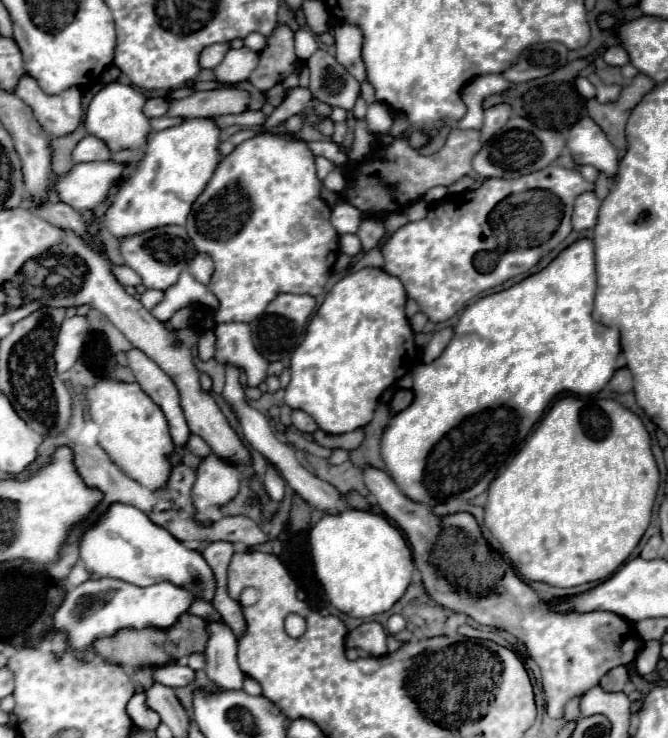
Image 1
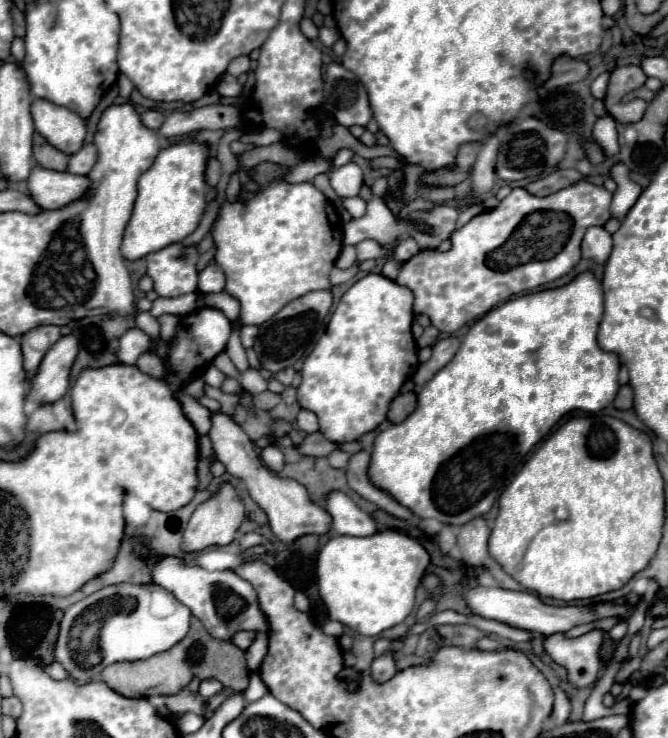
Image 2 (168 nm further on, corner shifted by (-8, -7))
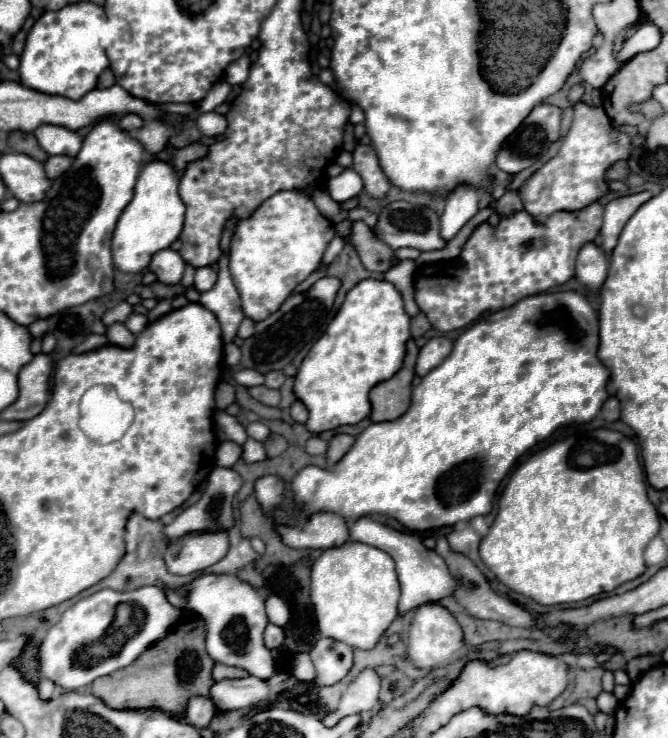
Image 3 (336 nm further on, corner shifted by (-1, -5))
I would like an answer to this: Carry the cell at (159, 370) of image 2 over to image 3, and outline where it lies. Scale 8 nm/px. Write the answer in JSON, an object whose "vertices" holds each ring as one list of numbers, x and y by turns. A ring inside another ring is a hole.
{"vertices":[[116,322,112,326,106,328,106,338,110,344,116,344,116,346,132,346,134,344,134,334,122,324,122,322]]}

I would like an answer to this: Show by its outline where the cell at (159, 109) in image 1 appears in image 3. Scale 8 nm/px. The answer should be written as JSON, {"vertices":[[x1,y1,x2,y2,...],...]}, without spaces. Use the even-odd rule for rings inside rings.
{"vertices":[[126,114,126,116,122,116,122,120,118,122,118,126,120,126,122,130,126,130,126,132,134,132,134,130,138,130,142,124,144,124,144,120,142,120,142,118,136,118,136,114]]}

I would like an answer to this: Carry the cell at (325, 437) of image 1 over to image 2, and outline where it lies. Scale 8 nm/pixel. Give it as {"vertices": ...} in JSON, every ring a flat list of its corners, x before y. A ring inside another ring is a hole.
{"vertices":[[313,432,313,434,309,434,303,442,301,442,301,446,297,446,297,450,301,452,301,454,305,454,305,456,329,456,333,450,337,450,339,446,335,444,335,442,331,442,331,440,327,440,321,432]]}

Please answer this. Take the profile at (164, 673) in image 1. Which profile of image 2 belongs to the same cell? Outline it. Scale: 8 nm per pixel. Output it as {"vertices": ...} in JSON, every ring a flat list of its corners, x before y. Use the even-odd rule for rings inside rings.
{"vertices":[[203,680,201,684,199,684,199,694,201,696,213,696,213,694,217,694,217,692,221,692,223,690,223,686,221,686,221,682,217,682,217,680]]}

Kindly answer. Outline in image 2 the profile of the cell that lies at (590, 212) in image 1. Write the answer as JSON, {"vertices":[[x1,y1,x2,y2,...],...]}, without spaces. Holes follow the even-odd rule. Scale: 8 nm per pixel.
{"vertices":[[591,226,587,228,583,242,581,242,581,254,583,258,593,258,597,262,605,262,611,252,611,234,603,226]]}

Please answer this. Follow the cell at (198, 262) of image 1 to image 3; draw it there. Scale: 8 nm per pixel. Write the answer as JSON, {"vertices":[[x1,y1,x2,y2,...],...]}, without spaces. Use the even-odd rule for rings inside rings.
{"vertices":[[212,266,198,268,196,270,196,278,194,278,194,288,198,292,206,292,206,290,210,290,216,284,216,278,218,278,216,268,212,268]]}

